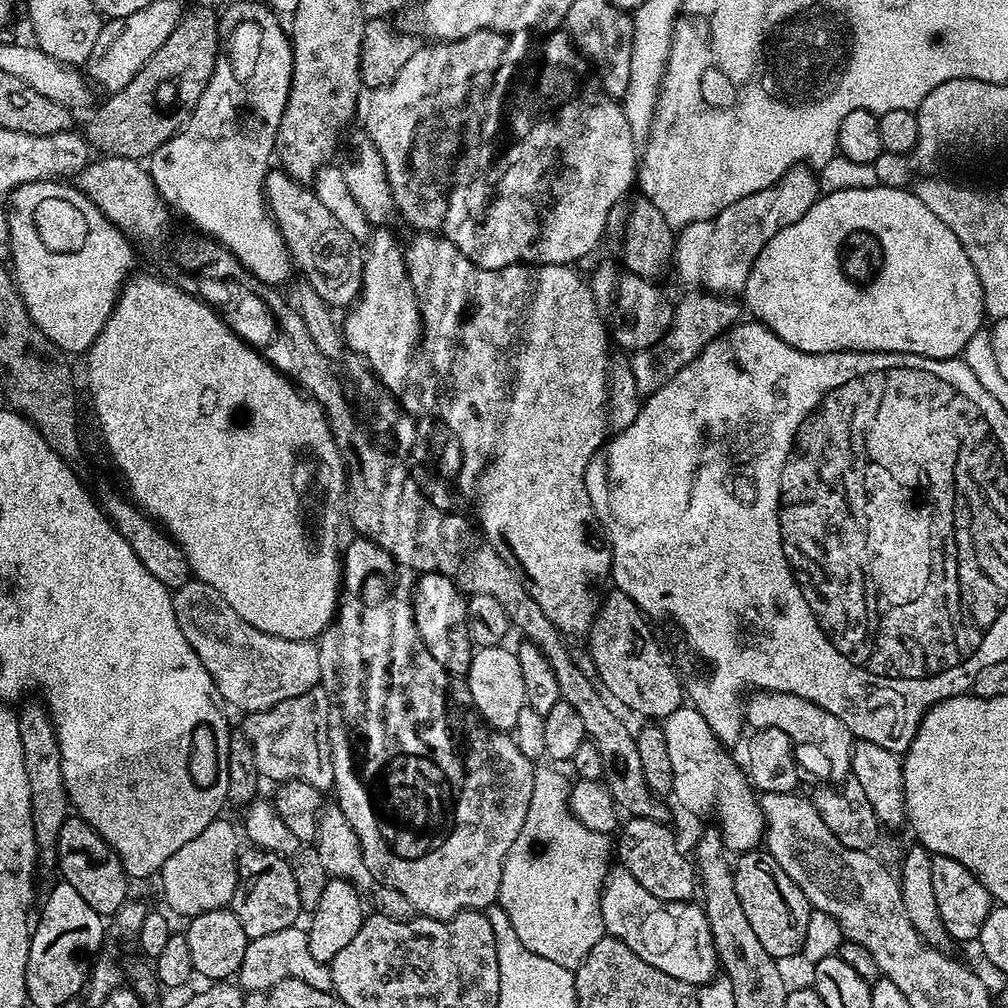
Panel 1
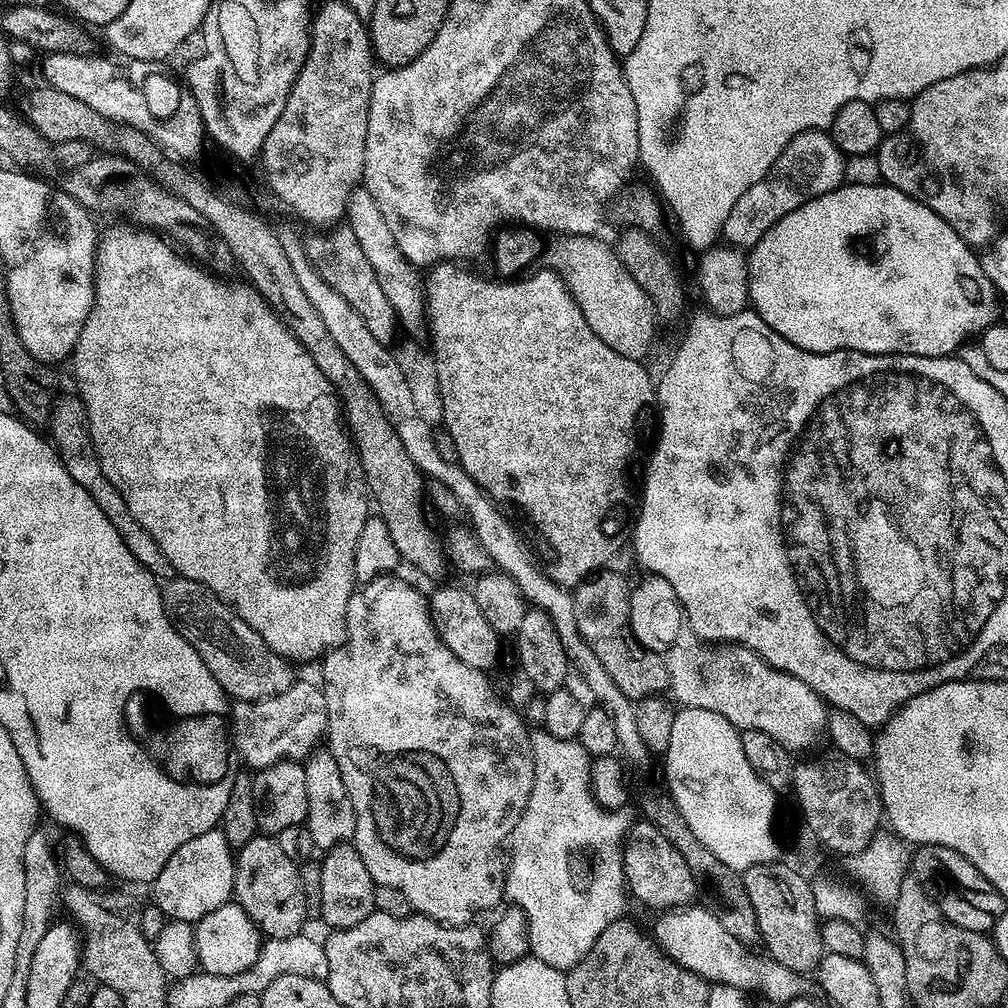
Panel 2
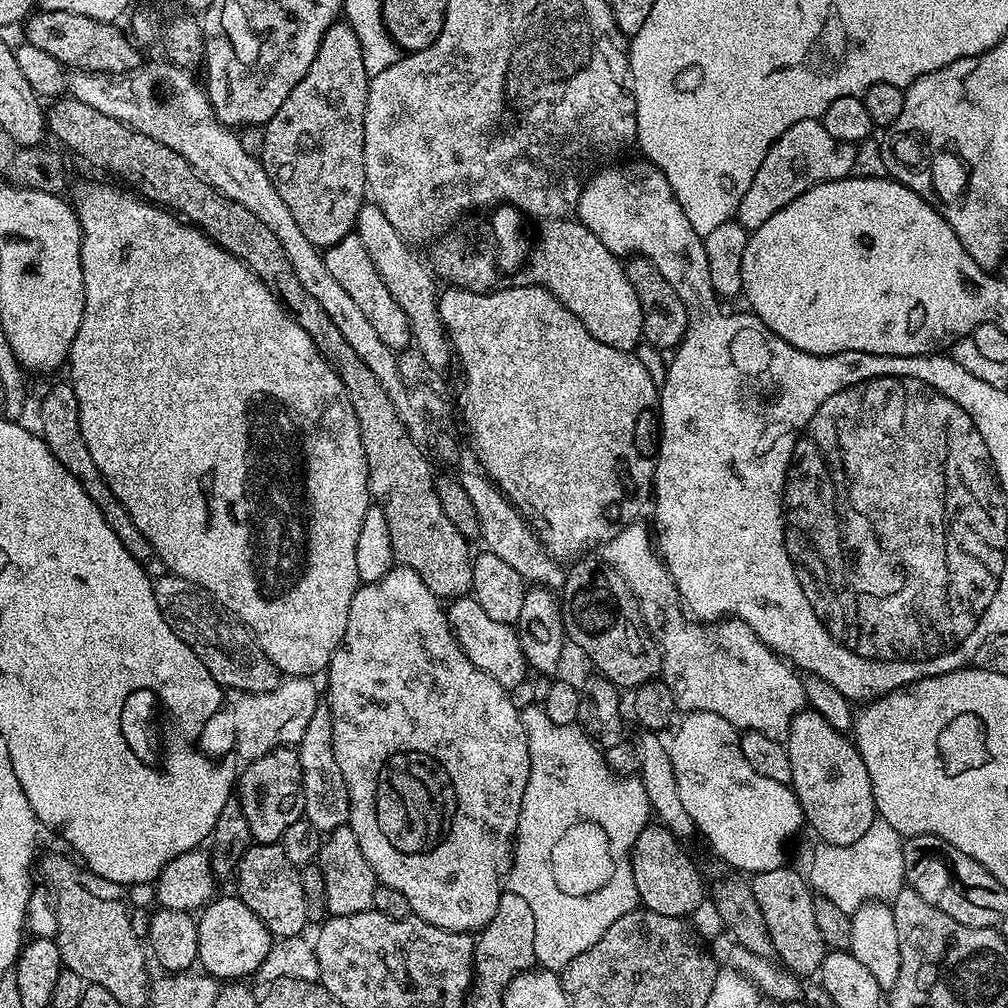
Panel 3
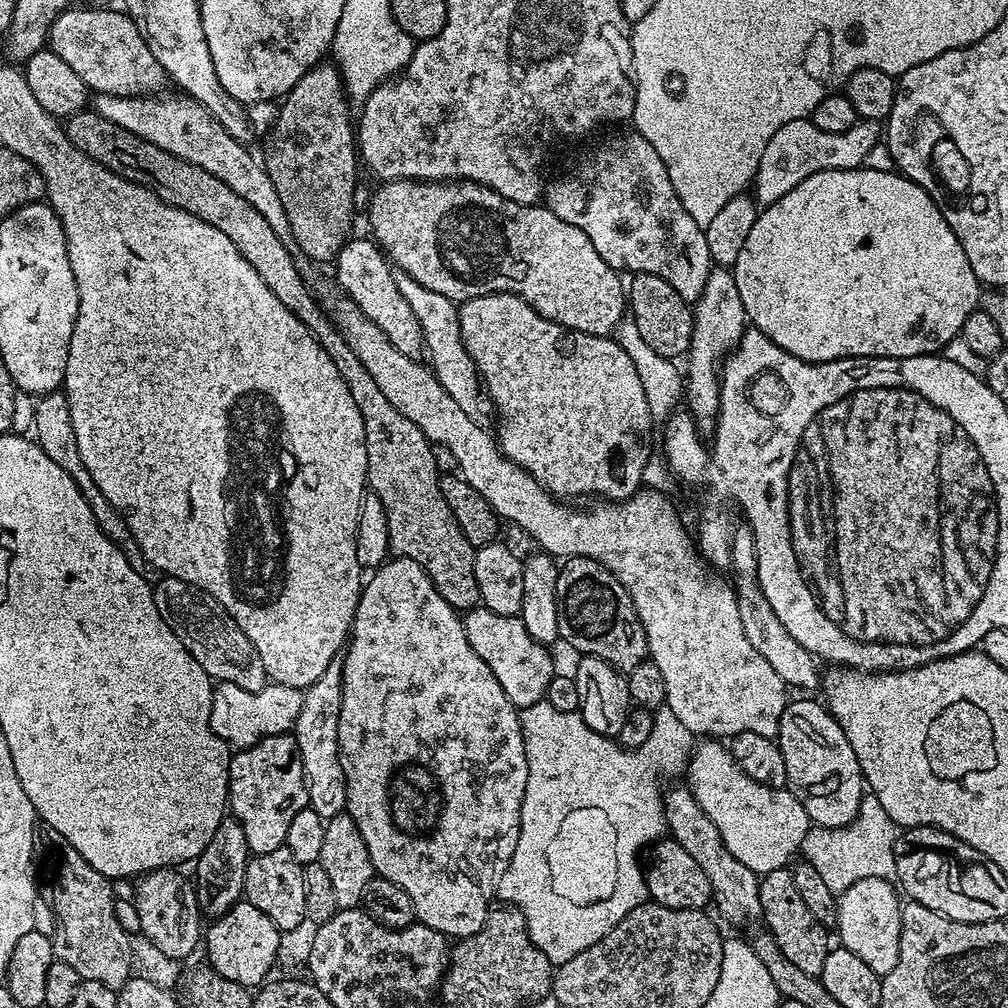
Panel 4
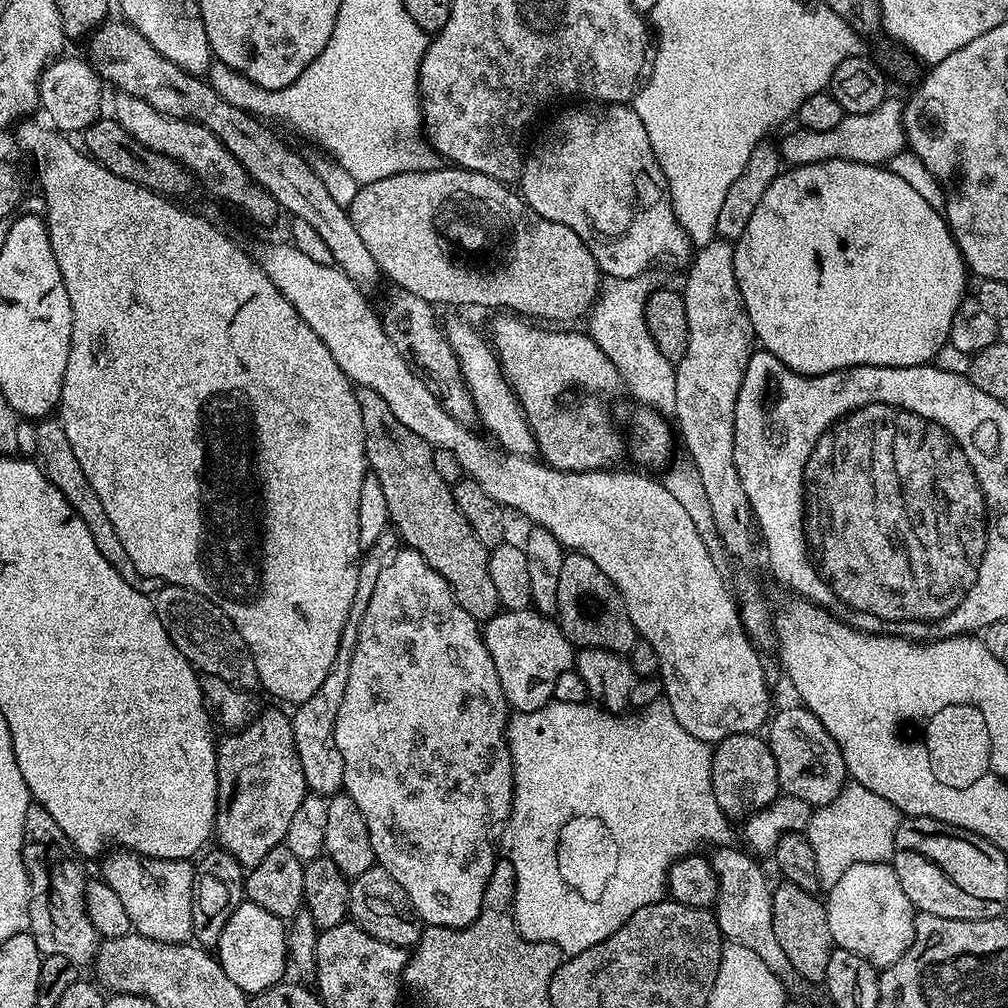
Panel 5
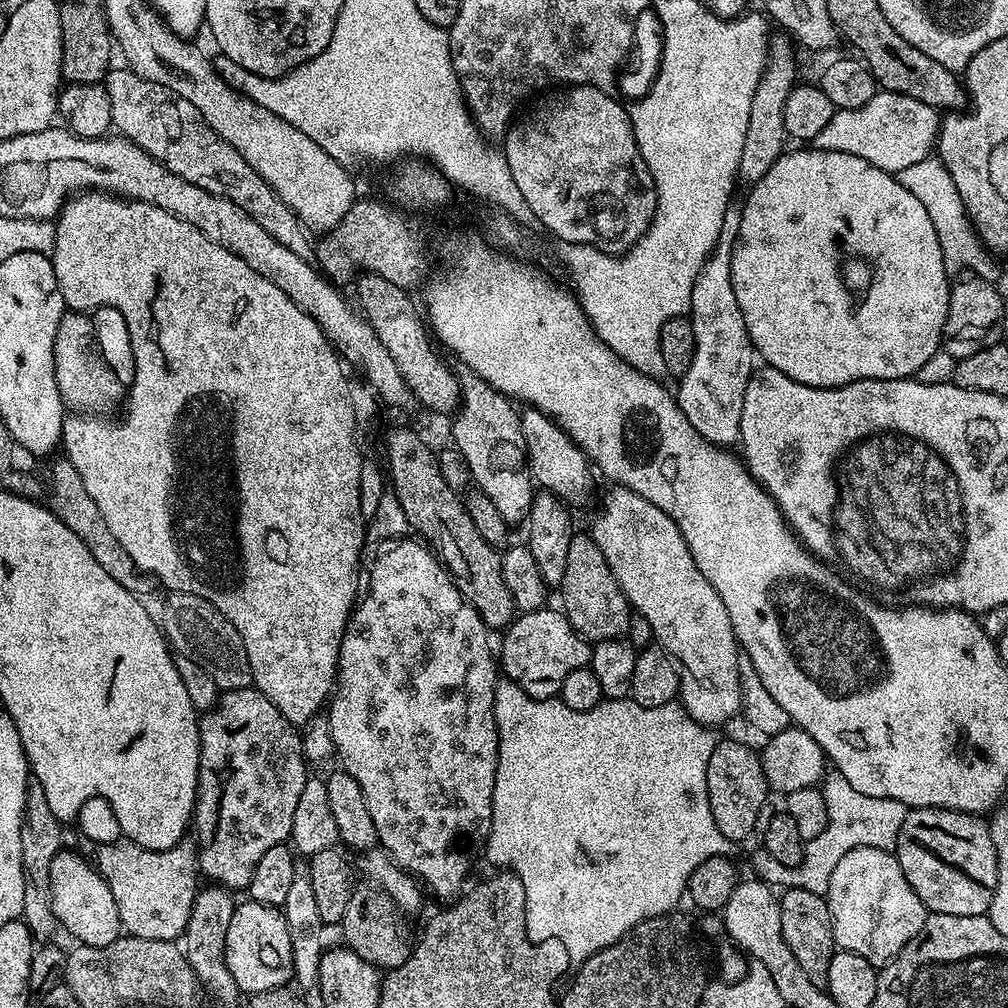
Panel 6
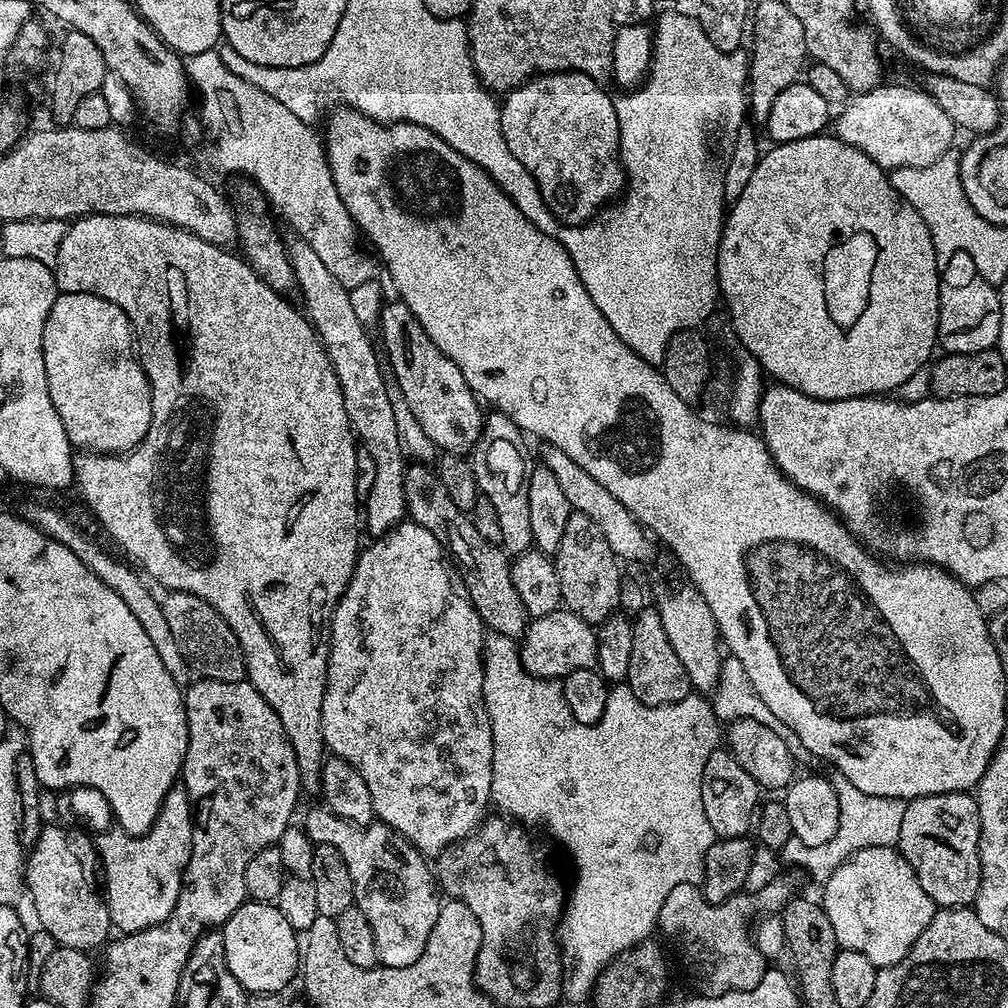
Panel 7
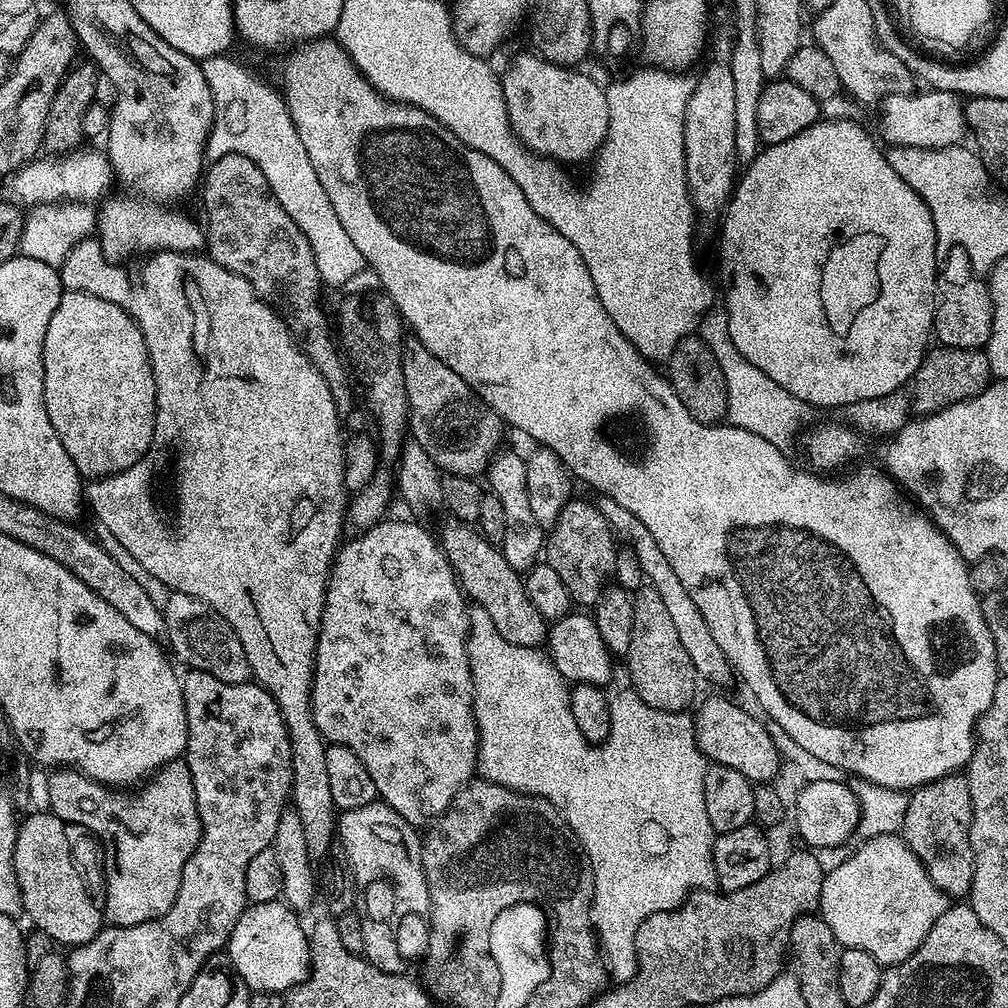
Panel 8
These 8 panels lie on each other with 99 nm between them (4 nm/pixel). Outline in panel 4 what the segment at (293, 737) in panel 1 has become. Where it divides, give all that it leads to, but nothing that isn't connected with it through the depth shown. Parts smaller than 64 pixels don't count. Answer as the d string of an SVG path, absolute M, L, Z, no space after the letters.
M234 682L217 683L212 690L210 726L218 738L222 738L233 749L249 748L267 736L283 736L296 727L298 712L302 710L303 691L290 686L264 685L262 690L242 690Z

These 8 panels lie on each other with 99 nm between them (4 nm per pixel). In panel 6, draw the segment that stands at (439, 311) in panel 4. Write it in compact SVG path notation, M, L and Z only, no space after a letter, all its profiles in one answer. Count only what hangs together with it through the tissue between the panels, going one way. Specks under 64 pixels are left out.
M528 406L519 413L524 435L524 450L528 457L528 470L543 491L550 492L568 502L592 492L593 465L584 451L556 425L550 416L544 416L536 408Z

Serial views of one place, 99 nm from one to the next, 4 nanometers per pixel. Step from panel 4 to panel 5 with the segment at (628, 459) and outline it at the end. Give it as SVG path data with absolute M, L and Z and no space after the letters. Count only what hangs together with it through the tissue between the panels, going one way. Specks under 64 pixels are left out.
M500 314L496 321L492 324L492 336L490 335L490 345L495 352L497 359L500 360L500 369L504 372L504 377L508 379L509 386L512 387L513 394L518 398L520 408L524 412L524 417L528 420L530 430L536 439L536 451L539 459L547 464L550 468L557 468L563 472L599 472L601 470L611 469L620 459L625 459L626 444L616 433L616 428L612 425L612 416L608 413L608 408L604 405L604 396L612 396L616 391L621 391L622 381L618 370L614 366L614 362L610 362L610 358L606 358L606 354L602 354L602 350L592 341L591 335L580 332L551 332L551 327L541 326L536 322L529 322L525 317L519 314Z

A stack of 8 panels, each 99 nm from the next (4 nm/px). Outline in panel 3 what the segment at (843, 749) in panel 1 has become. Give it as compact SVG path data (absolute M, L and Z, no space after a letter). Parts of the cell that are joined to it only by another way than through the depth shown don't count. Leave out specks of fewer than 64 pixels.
M641 522L625 524L615 536L599 545L598 556L608 564L630 586L640 606L642 623L656 641L662 661L662 679L670 686L676 699L677 709L689 712L709 712L726 718L738 730L761 732L766 738L787 741L790 722L799 713L805 711L804 683L798 675L772 649L767 648L746 626L746 622L735 618L725 618L715 622L701 622L686 614L682 607L680 591L676 588L668 568L660 559L660 553L654 547L654 536Z

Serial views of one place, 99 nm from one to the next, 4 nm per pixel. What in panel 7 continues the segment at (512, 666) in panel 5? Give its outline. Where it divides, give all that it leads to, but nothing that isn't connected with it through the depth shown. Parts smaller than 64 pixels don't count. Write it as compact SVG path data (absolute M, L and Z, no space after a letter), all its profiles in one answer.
M567 610L535 617L522 637L520 660L529 674L541 678L563 678L574 670L596 668L596 633L593 625Z

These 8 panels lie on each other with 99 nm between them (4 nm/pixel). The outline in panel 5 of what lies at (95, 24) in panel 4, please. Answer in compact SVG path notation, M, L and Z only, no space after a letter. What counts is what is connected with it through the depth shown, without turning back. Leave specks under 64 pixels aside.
M122 20L107 21L95 31L89 33L86 43L88 43L87 61L103 81L116 86L120 92L130 93L134 97L140 97L150 105L158 109L159 112L168 113L180 119L197 120L206 126L236 158L241 166L248 172L249 176L256 181L260 187L275 198L285 213L289 212L289 217L306 222L306 226L314 226L318 234L322 237L322 242L326 242L326 247L330 249L332 263L341 268L349 278L365 290L371 290L376 283L381 283L382 273L378 262L370 255L370 250L366 250L362 237L358 230L354 230L354 222L348 216L347 207L338 202L326 190L324 183L316 176L315 169L311 163L307 164L298 153L294 152L285 142L270 128L267 123L250 115L236 106L230 105L211 85L199 75L186 72L172 61L166 59L140 34L137 29Z

